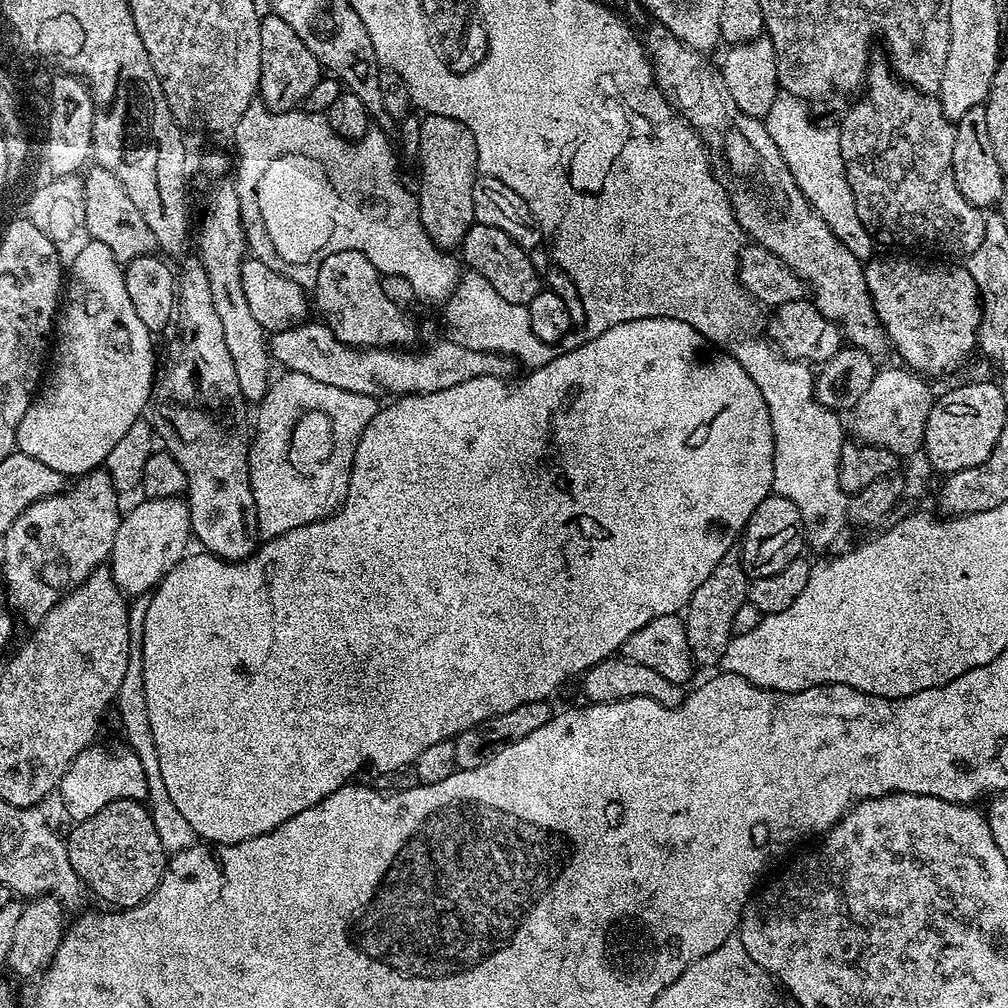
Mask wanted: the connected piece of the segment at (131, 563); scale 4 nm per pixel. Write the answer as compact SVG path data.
M171 496L153 500L144 498L141 501L141 504L134 505L129 512L127 509L121 515L110 557L114 582L129 598L151 593L160 579L184 559L189 551L188 540L190 544L193 539L187 499Z

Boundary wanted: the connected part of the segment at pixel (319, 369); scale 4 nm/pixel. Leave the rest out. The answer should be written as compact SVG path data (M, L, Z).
M314 320L305 321L302 324L295 324L286 330L273 333L269 337L269 353L275 363L283 365L287 371L306 374L323 382L328 386L335 386L342 390L349 390L350 393L366 394L383 398L384 395L424 395L426 393L437 393L438 390L450 389L451 386L461 385L462 382L474 377L496 376L500 379L511 377L516 367L511 357L496 353L472 350L466 346L460 346L447 340L432 345L422 352L408 352L412 350L401 350L398 348L352 348L342 343L327 324Z

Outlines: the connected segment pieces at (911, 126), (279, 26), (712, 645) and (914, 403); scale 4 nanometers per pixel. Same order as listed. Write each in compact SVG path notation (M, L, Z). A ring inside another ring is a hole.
M880 58L880 60L873 59L869 63L866 69L866 87L863 89L859 99L839 117L839 120L841 120L840 124L838 123L838 131L846 178L850 182L850 190L854 194L854 206L858 210L858 218L862 222L862 226L871 234L873 241L877 245L889 244L892 247L889 249L892 250L917 248L920 252L937 252L940 255L937 257L940 258L970 257L981 245L983 235L986 234L986 216L981 209L968 204L966 198L962 198L962 190L958 190L958 182L954 182L954 134L956 133L956 125L949 120L948 115L942 110L939 99L927 92L920 92L912 87L911 84L906 84L903 80L897 78L887 59L884 58Z
M274 14L261 15L260 33L262 34L262 70L259 99L272 112L299 109L310 94L310 90L314 90L316 83L322 79L318 58L310 54L310 50L306 50L306 42L302 42L302 38L298 38L298 34L290 30L290 25L282 22L282 18Z
M730 550L720 564L710 570L710 578L706 578L706 582L702 582L698 590L694 590L682 619L686 626L686 642L690 642L692 658L697 665L719 665L728 641L734 636L731 630L734 614L748 599L749 583L748 575L740 565L739 555Z
M907 367L884 368L877 371L874 382L866 389L866 394L854 402L847 413L846 428L857 441L873 444L879 448L888 448L893 457L908 456L911 452L919 453L924 443L926 418L932 409L934 391L923 375Z

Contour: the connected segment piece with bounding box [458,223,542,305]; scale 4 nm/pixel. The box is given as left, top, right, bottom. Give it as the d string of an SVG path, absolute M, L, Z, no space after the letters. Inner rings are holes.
M472 224L466 230L464 241L460 243L459 255L464 255L463 263L473 272L477 272L494 286L498 293L508 302L529 304L542 291L541 273L534 270L529 253L518 242L514 242L502 230L494 230L494 226Z

